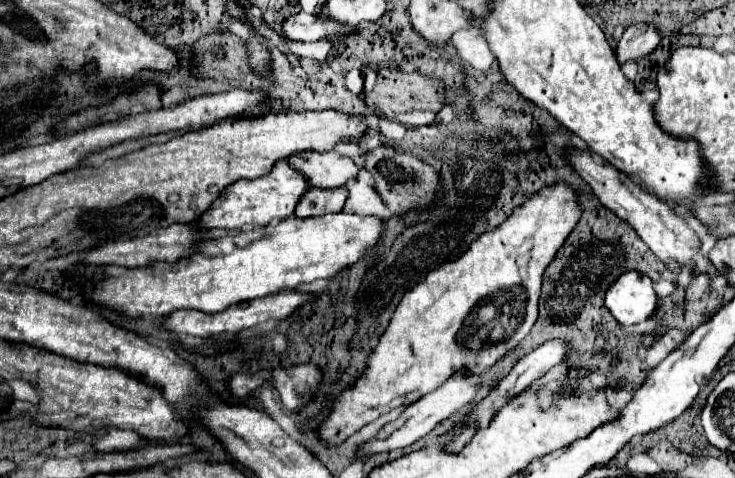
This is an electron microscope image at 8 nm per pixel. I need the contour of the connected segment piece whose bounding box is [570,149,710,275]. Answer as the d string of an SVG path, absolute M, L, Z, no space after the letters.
M570 149L570 163L578 171L578 175L584 177L594 189L594 195L600 199L600 203L614 211L622 221L632 225L632 229L642 237L642 241L652 249L658 259L676 261L680 267L690 267L692 275L710 271L710 259L700 253L700 241L696 233L668 205L664 205L652 193L644 191L640 185L636 185L630 177L626 177L612 165L596 163L588 149Z

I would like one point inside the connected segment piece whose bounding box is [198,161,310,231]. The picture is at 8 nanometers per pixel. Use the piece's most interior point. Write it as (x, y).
(260, 202)

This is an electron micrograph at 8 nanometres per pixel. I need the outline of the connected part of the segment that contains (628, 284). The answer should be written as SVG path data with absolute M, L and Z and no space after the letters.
M638 271L620 275L606 293L606 307L620 325L636 325L650 319L658 309L658 301L652 279Z

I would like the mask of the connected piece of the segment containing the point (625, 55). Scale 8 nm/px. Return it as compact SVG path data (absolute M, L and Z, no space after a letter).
M652 23L630 25L624 31L622 39L618 41L618 49L616 49L618 61L624 63L628 59L642 59L642 57L650 55L658 47L660 39L662 39L660 29Z

